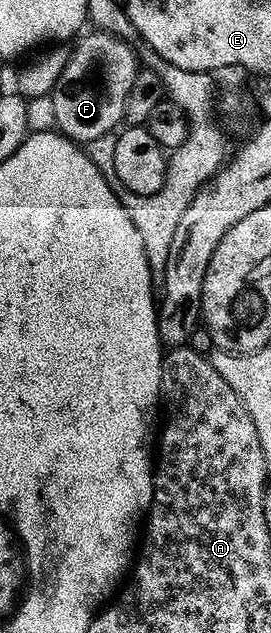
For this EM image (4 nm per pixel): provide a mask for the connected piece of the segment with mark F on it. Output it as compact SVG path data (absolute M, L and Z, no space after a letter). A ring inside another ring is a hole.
M85 32L75 42L77 45L71 47L65 69L50 94L52 117L56 120L55 128L77 143L87 143L109 136L124 121L126 103L130 99L130 91L134 87L138 72L138 53L129 42L111 33L91 32Z

